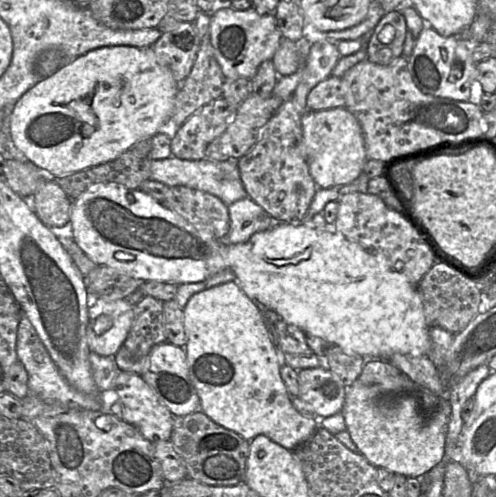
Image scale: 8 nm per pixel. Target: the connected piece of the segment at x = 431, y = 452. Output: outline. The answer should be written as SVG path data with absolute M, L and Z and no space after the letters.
M356 379L351 386L346 387L345 401L341 412L344 416L346 428L351 436L352 441L355 443L355 445L360 450L360 453L366 458L369 463L377 468L385 468L394 474L401 474L407 478L420 477L426 474L434 466L436 466L442 460L445 453L445 442L451 415L451 404L447 399L440 399L438 403L439 405L435 408L435 410L431 412L424 412L419 399L409 393L403 394L393 400L384 403L379 400L378 394L375 392L375 389L372 389L370 386L363 384L359 379Z

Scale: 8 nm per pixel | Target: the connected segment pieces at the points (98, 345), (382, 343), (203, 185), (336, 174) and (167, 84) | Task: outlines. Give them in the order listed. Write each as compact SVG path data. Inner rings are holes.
M92 299L88 318L86 337L90 351L102 356L114 356L131 329L134 306L126 299Z
M114 182L92 184L73 200L70 223L75 242L97 266L107 266L138 280L159 281L175 285L201 282L224 269L230 269L235 274L236 281L243 292L258 305L261 311L265 309L275 311L281 319L299 327L306 335L321 337L332 345L339 346L348 355L388 360L396 353L428 356L431 347L430 327L426 323L422 301L418 293L418 285L412 285L403 273L390 267L390 262L384 254L367 251L359 244L345 238L340 232L335 231L333 227L315 229L303 223L275 222L271 228L253 234L247 242L238 244L223 243L221 240L214 238L209 232L191 225L180 215L166 208L162 203L141 190L128 189Z
M171 156L167 159L149 161L149 174L150 180L161 182L168 187L185 186L212 194L227 206L248 197L240 178L237 160L184 160Z
M347 108L306 111L301 116L309 172L318 188L342 187L357 179L367 161L361 125Z
M111 46L93 49L64 65L52 76L42 79L17 101L10 115L11 138L14 145L25 154L29 161L49 171L55 180L56 177L66 176L114 160L130 150L138 141L152 138L165 129L172 114L180 84L168 68L159 64L151 47Z

